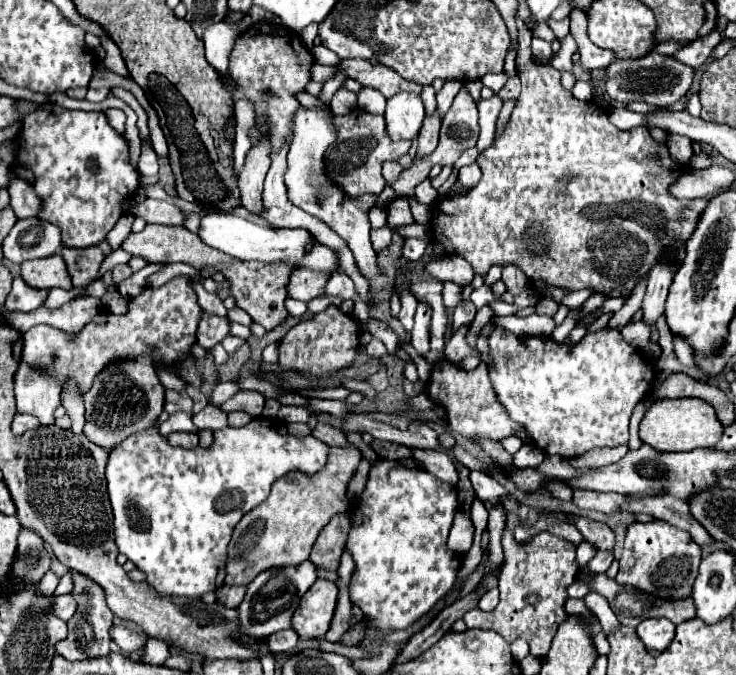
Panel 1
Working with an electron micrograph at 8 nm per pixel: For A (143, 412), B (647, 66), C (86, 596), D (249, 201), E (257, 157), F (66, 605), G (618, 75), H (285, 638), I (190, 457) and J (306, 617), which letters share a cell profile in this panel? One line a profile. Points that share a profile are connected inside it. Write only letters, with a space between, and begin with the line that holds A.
A
B G
C
D E
F
H
I
J

